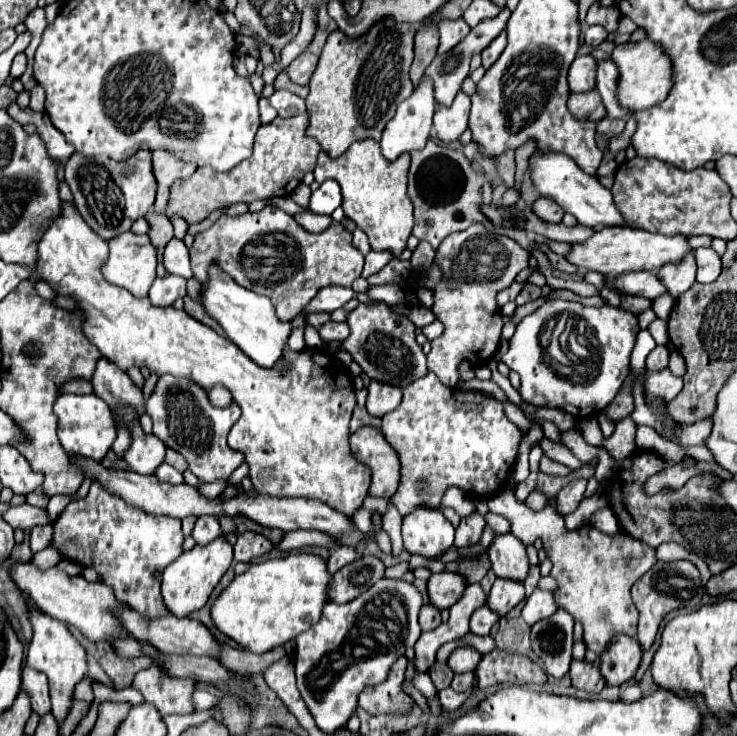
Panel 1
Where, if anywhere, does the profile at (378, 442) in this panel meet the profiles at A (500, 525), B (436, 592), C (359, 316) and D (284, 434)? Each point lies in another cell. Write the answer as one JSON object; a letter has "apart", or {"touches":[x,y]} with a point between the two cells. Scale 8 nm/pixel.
{"A":"apart","B":"apart","C":"apart","D":{"touches":[360,462]}}

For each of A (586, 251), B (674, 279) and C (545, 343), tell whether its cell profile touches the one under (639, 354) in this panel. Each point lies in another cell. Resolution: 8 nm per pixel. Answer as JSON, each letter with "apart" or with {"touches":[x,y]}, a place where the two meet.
{"A":"apart","B":"apart","C":{"touches":[630,354]}}

